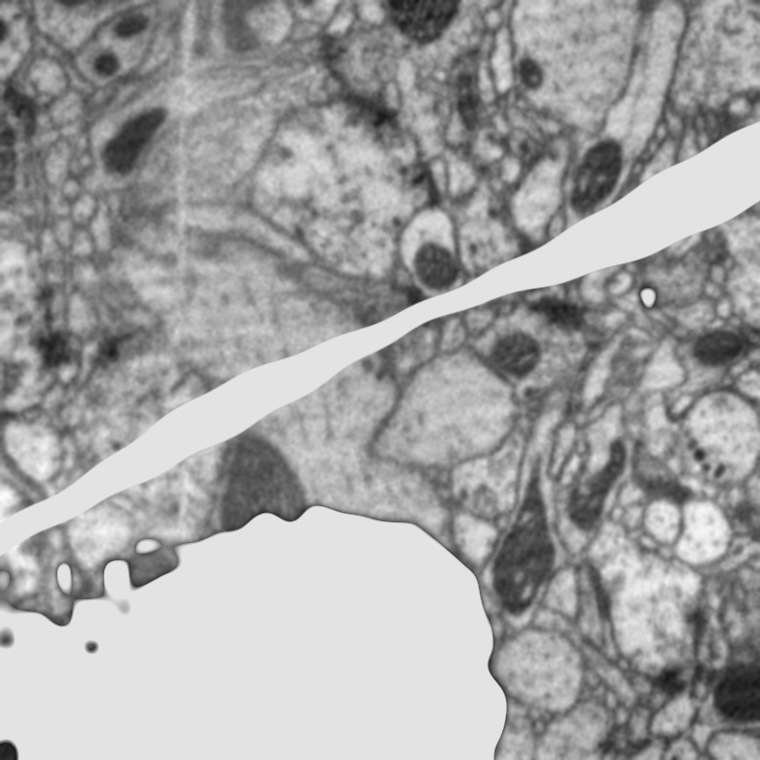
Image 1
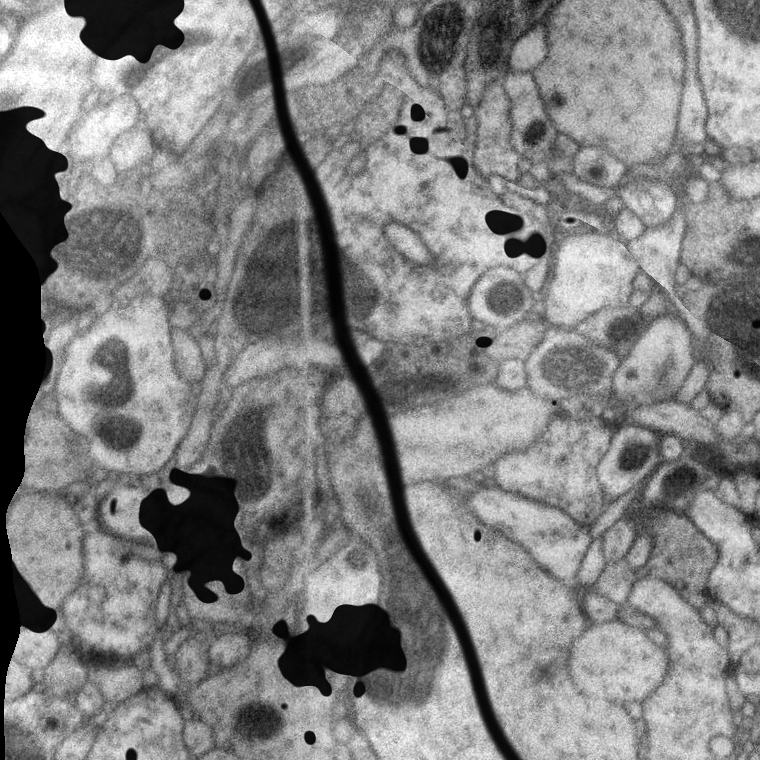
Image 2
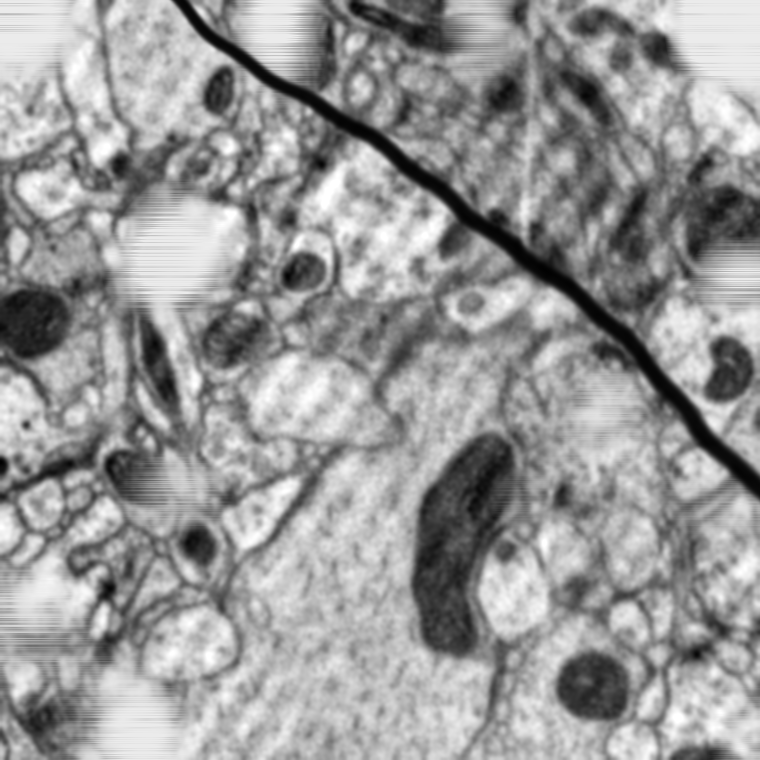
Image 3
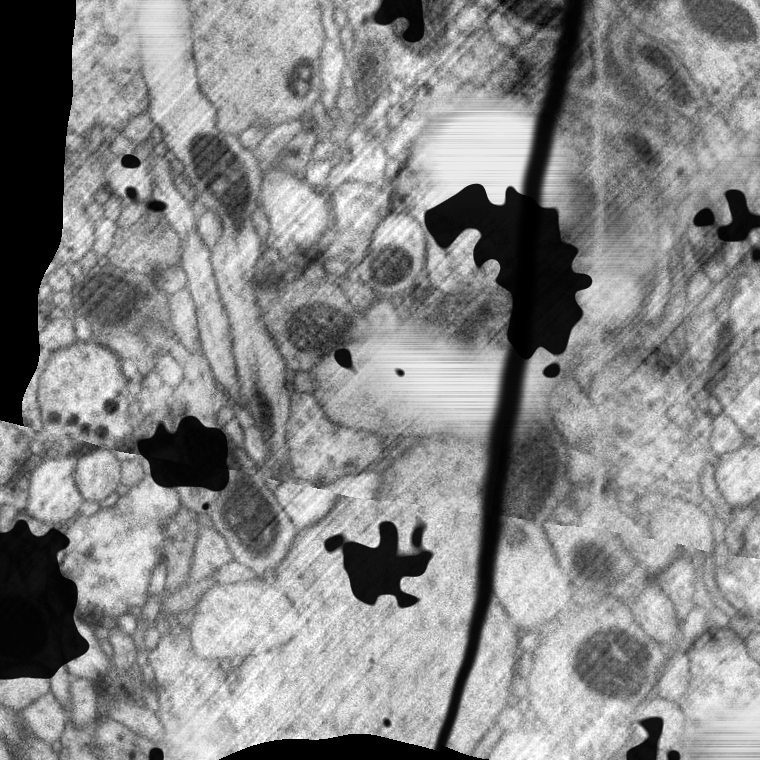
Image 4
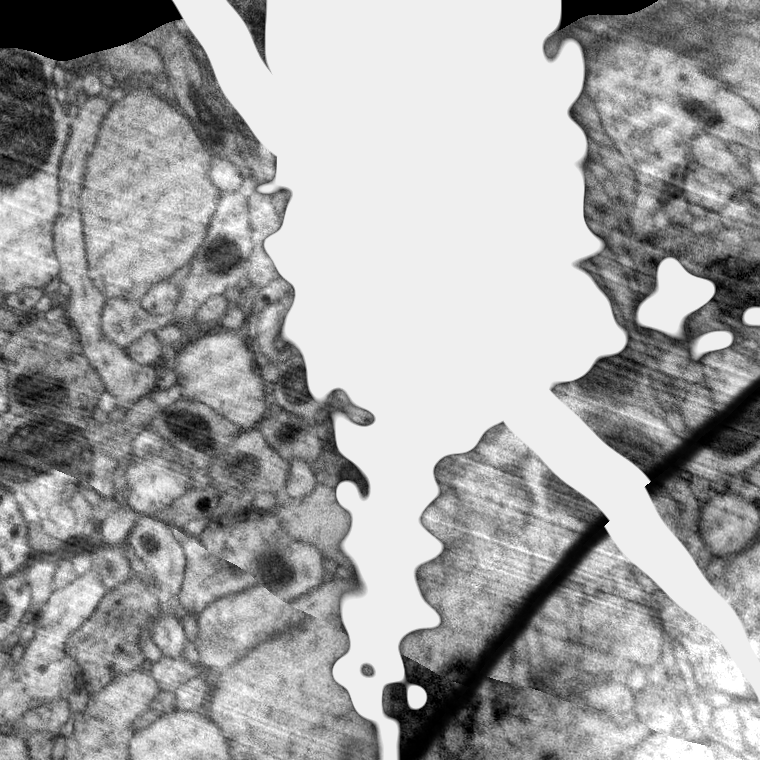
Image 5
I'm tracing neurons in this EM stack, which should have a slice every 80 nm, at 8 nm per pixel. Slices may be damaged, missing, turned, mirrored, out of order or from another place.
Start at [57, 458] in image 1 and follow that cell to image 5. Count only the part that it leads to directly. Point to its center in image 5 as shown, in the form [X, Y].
[728, 523]

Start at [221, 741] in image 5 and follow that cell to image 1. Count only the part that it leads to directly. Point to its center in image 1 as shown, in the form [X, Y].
[547, 670]

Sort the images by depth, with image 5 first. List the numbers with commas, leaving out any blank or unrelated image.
5, 2, 3, 4, 1

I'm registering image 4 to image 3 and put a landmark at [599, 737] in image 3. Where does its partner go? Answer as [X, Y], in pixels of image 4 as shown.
[621, 716]

